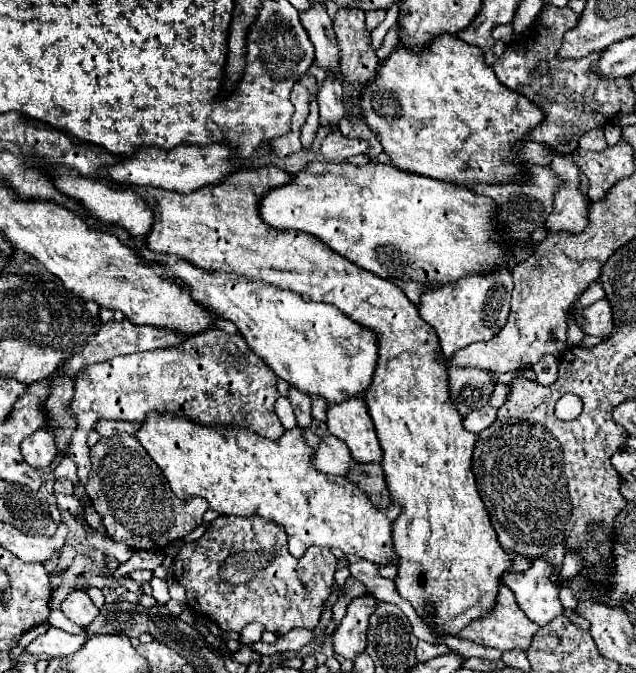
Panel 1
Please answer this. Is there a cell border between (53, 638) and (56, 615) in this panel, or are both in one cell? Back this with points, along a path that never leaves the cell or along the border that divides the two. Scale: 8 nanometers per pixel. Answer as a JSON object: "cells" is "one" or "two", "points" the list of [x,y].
{"cells":"two","points":[[50,627],[59,628],[59,630],[64,630],[65,632],[74,635],[79,635],[85,632]]}

